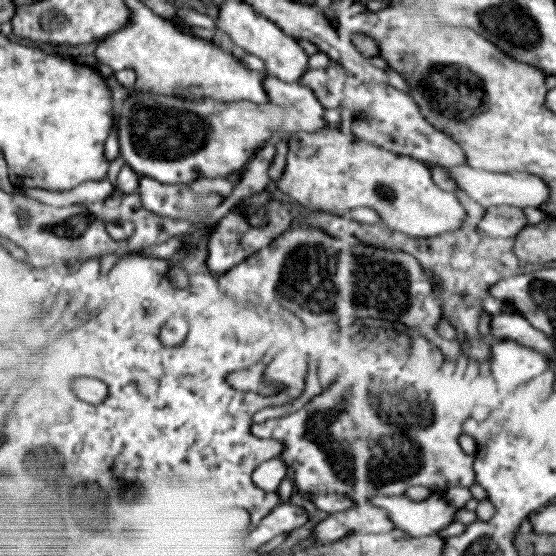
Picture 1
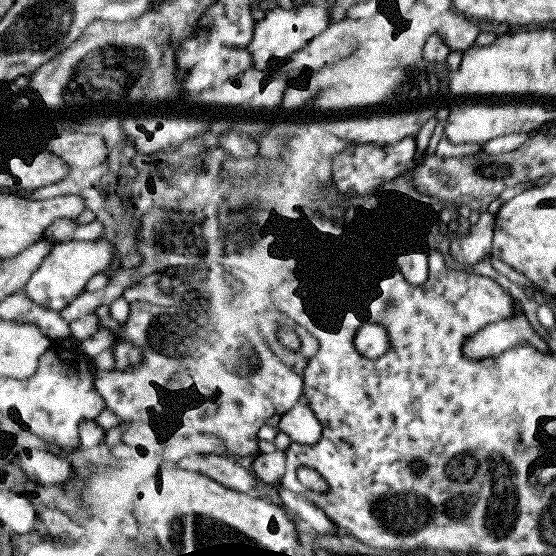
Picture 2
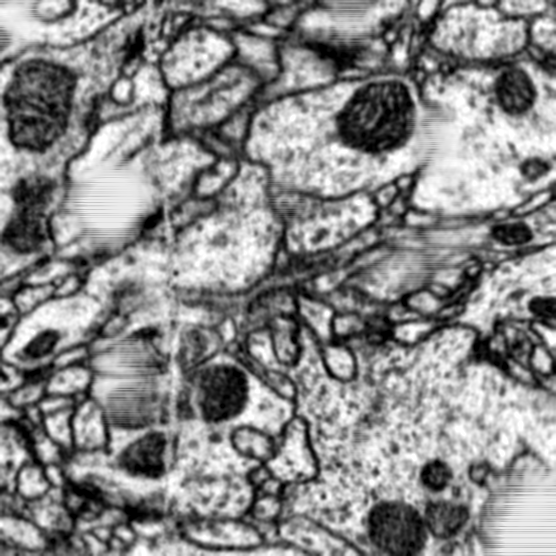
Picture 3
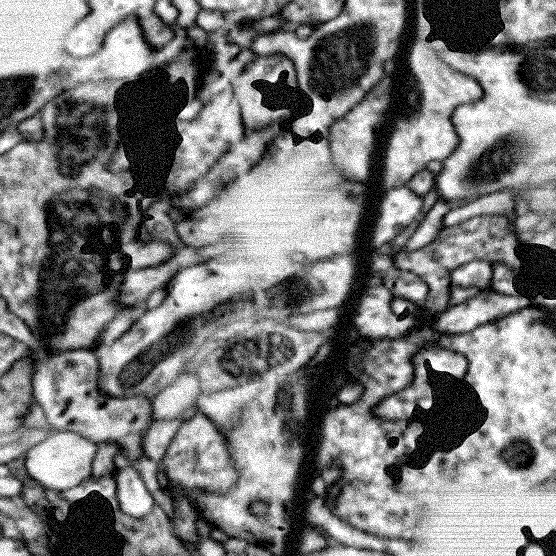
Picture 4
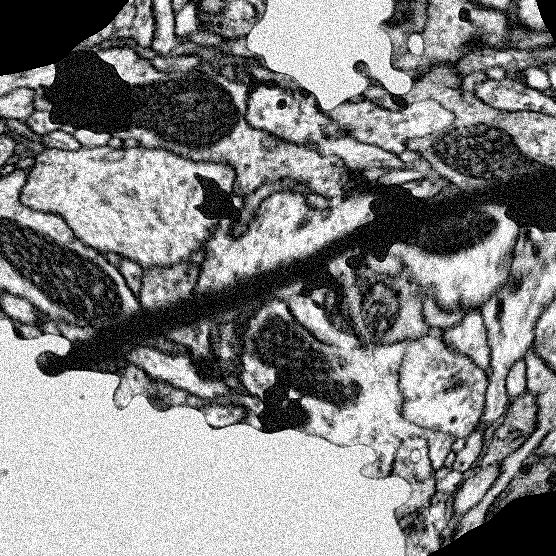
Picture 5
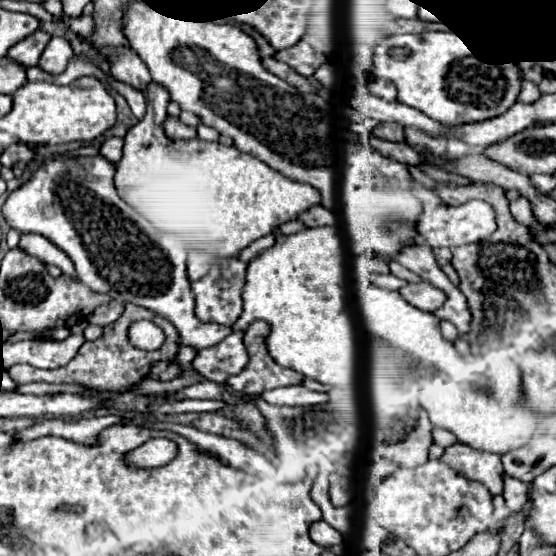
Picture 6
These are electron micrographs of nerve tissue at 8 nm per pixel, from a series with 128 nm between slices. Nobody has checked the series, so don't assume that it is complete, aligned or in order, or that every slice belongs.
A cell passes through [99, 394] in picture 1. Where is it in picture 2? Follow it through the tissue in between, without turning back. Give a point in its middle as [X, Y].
[497, 338]

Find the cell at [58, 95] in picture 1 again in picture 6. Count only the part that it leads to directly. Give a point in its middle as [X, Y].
[72, 199]

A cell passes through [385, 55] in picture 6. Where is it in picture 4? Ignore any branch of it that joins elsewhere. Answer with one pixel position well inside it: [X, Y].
[111, 0]

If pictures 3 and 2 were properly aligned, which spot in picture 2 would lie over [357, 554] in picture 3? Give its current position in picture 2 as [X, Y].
[359, 539]

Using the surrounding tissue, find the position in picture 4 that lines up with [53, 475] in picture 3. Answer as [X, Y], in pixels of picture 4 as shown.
[162, 503]

